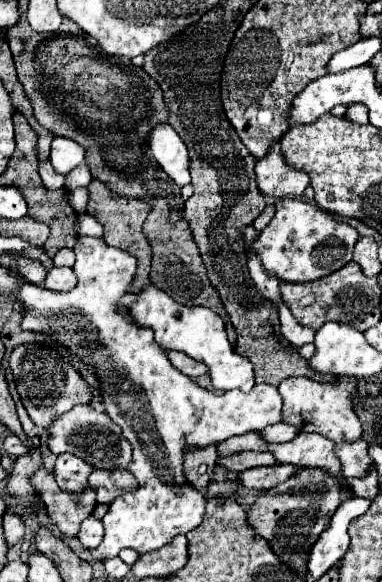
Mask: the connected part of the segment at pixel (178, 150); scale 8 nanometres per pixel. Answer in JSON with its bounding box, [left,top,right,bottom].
[150,125,190,187]

